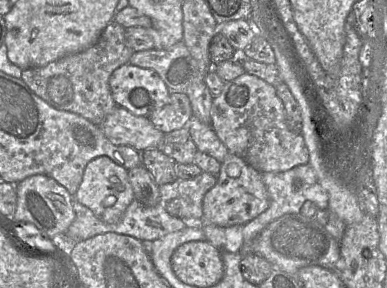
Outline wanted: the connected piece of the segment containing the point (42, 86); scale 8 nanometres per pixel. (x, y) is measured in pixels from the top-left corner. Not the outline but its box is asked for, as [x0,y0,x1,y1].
[21,21,134,125]

